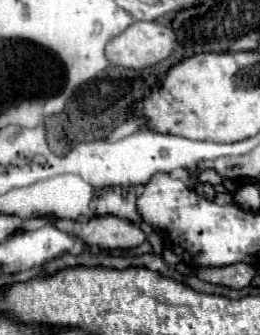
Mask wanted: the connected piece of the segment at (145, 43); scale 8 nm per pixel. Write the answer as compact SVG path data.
M135 21L121 35L111 39L105 53L113 65L145 69L167 59L175 43L177 35L171 27L153 21Z

